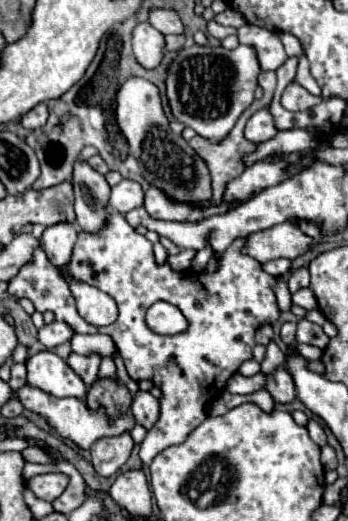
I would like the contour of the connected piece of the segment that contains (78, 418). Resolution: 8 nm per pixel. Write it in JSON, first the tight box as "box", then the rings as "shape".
{"box":[18,385,136,449],"shape":[[[24,385],[22,389],[18,389],[18,399],[22,401],[22,405],[34,413],[40,413],[42,417],[48,419],[48,423],[62,435],[62,437],[68,437],[72,439],[76,445],[80,445],[82,449],[88,449],[94,441],[102,439],[102,437],[112,437],[112,435],[120,435],[124,431],[130,431],[136,423],[132,417],[118,417],[116,421],[110,421],[108,415],[98,409],[98,411],[92,411],[86,407],[86,403],[82,403],[80,399],[74,399],[74,397],[66,397],[66,399],[60,399],[60,397],[54,397],[50,393],[44,393],[36,387],[30,387],[30,385]]]}

